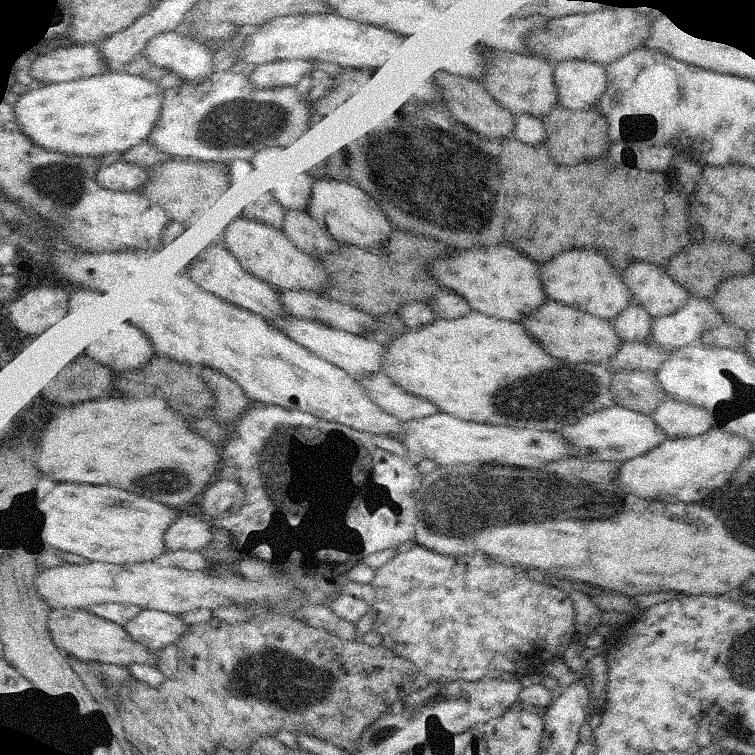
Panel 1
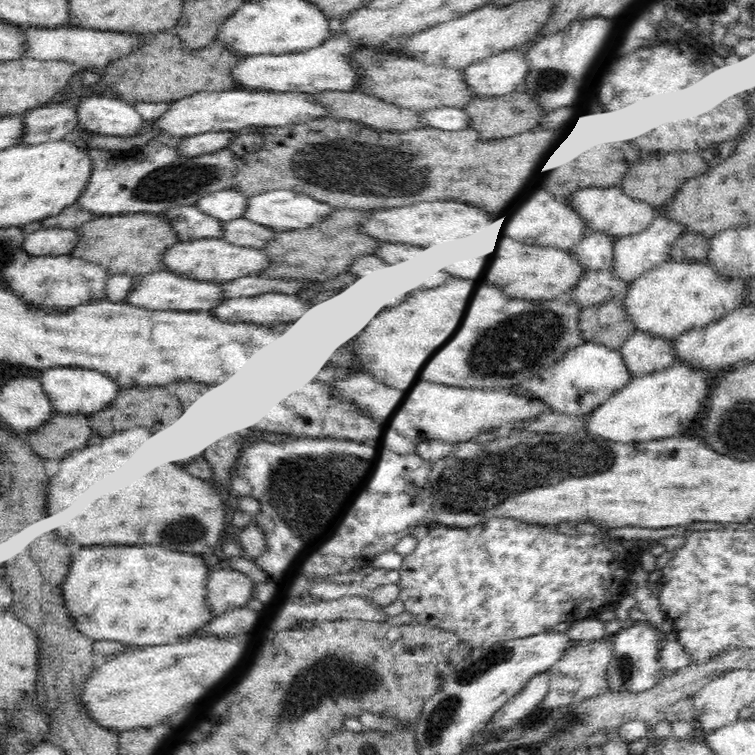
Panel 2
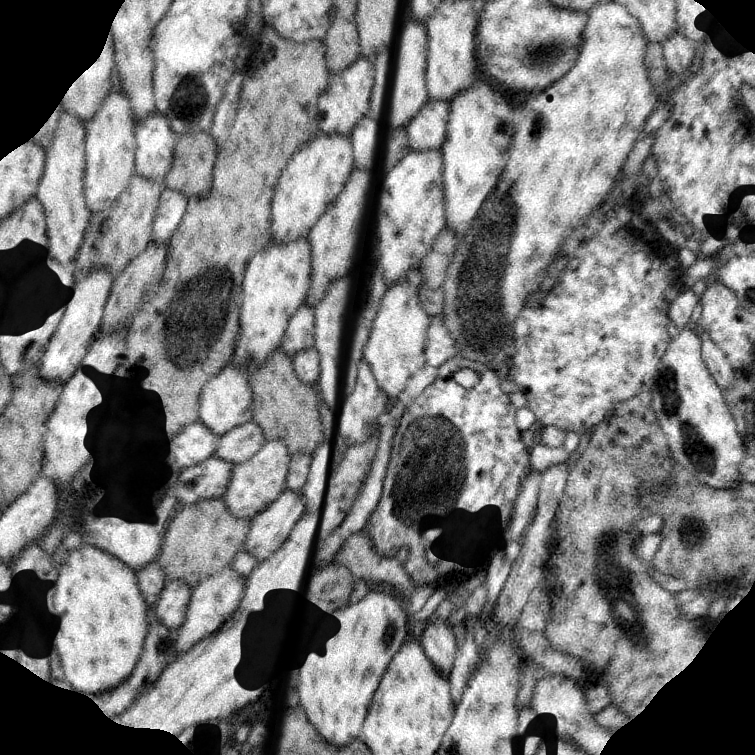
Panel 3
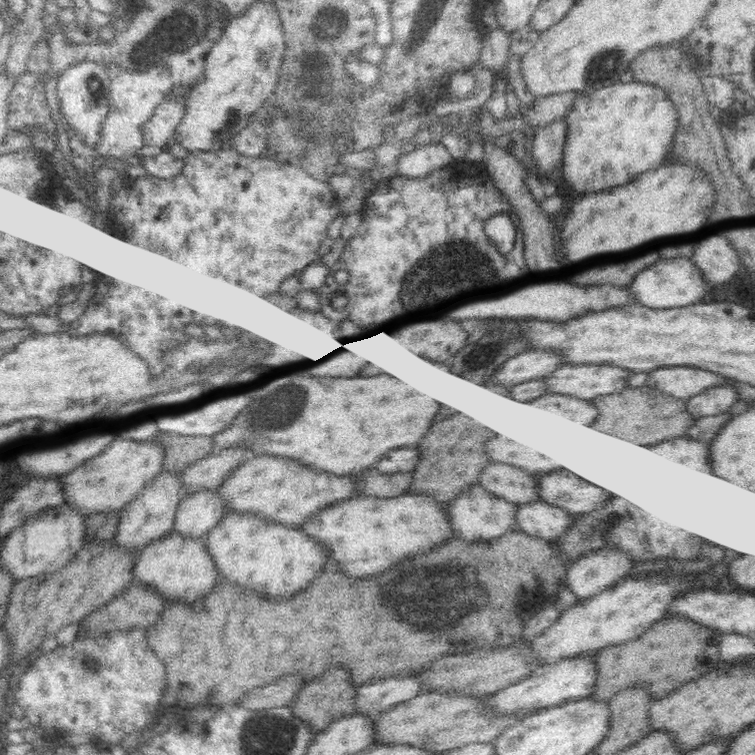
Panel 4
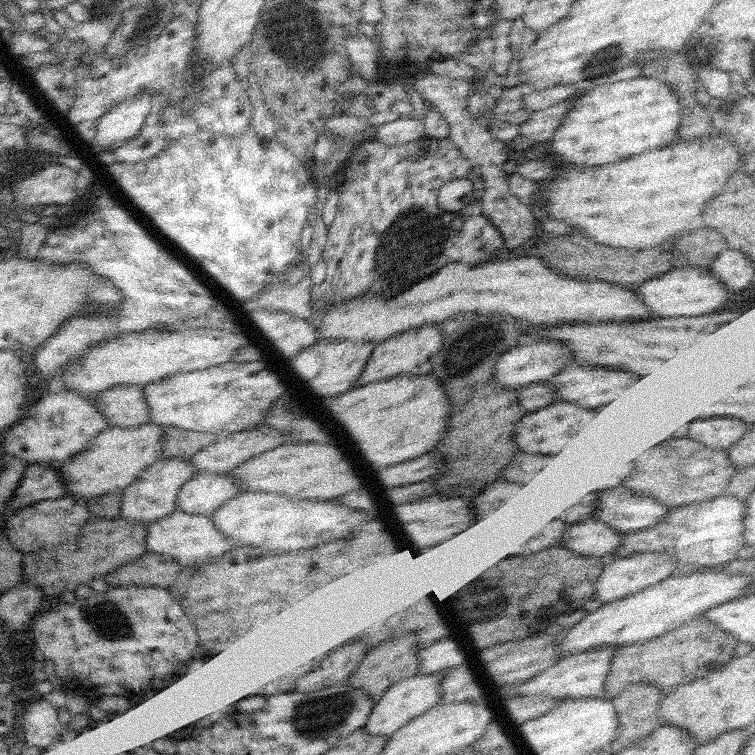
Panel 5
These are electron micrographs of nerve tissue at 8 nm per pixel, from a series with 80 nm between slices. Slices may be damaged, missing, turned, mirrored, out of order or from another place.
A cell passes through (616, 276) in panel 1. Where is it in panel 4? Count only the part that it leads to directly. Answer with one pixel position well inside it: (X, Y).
(272, 558)

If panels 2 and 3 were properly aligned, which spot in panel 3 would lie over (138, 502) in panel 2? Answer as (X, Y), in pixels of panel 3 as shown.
(352, 651)

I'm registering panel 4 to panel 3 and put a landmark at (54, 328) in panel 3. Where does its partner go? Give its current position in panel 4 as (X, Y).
(541, 717)

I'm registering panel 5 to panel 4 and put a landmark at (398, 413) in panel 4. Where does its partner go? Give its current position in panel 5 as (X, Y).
(386, 428)

